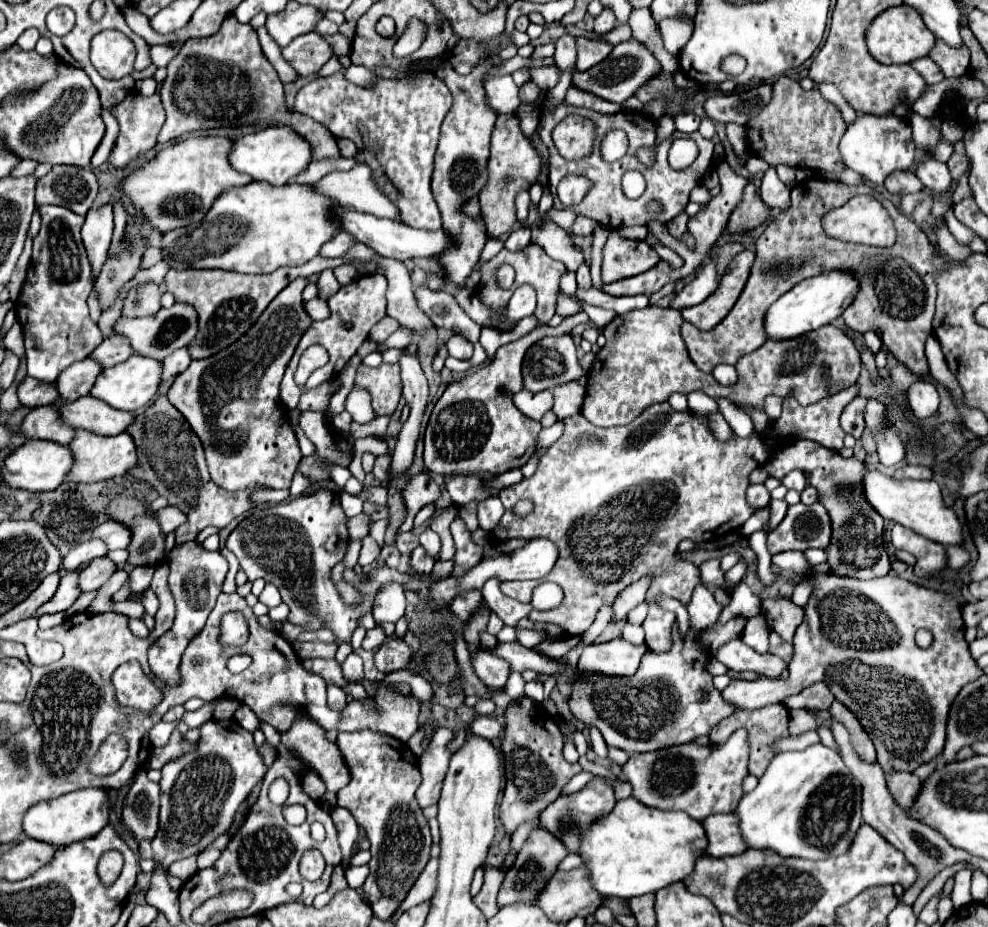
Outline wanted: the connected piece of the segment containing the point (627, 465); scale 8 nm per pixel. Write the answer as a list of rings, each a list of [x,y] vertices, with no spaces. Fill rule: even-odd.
[[[855,384],[855,386],[849,386],[847,390],[841,390],[841,392],[833,394],[833,396],[827,396],[827,398],[819,400],[817,404],[811,404],[811,406],[805,406],[805,408],[799,406],[799,404],[795,402],[795,398],[785,398],[785,402],[783,402],[783,414],[781,414],[781,418],[777,420],[777,432],[775,432],[773,436],[771,436],[771,434],[763,434],[763,436],[761,436],[759,432],[755,432],[751,438],[733,438],[733,440],[729,440],[729,442],[719,442],[719,440],[709,432],[707,422],[705,422],[703,418],[699,418],[697,414],[693,414],[693,412],[675,412],[669,404],[655,404],[655,406],[651,406],[647,412],[643,412],[637,420],[633,420],[631,424],[619,426],[619,428],[597,428],[597,426],[593,426],[591,422],[587,422],[587,420],[583,418],[583,414],[573,414],[573,416],[565,418],[565,420],[563,420],[563,424],[565,424],[563,436],[541,456],[541,462],[539,462],[537,472],[535,472],[531,478],[523,478],[517,486],[509,486],[509,488],[505,488],[505,490],[499,492],[499,498],[501,498],[503,506],[505,506],[505,512],[503,512],[501,520],[499,520],[499,524],[505,528],[505,538],[507,538],[507,540],[511,540],[511,538],[525,538],[525,540],[529,540],[529,538],[537,538],[537,536],[549,538],[551,542],[555,542],[555,544],[559,546],[559,560],[557,560],[555,568],[553,568],[545,578],[539,578],[539,580],[523,580],[523,582],[501,582],[501,584],[499,584],[499,590],[501,590],[505,596],[515,598],[515,600],[519,600],[519,602],[531,602],[531,594],[533,594],[533,590],[535,590],[541,582],[555,582],[555,584],[559,584],[559,586],[563,588],[563,592],[565,592],[563,602],[561,602],[557,608],[553,608],[553,610],[545,610],[545,612],[543,612],[543,610],[531,610],[531,620],[535,620],[535,622],[553,622],[553,624],[557,624],[559,628],[563,628],[567,636],[579,636],[579,634],[583,634],[583,632],[593,624],[593,620],[595,620],[595,616],[597,616],[597,612],[599,612],[599,608],[601,608],[603,604],[613,604],[615,598],[619,596],[619,592],[623,592],[629,584],[633,584],[635,580],[641,580],[643,576],[649,576],[649,578],[651,578],[651,584],[649,584],[647,598],[645,598],[645,602],[647,602],[647,606],[649,606],[649,618],[645,618],[645,644],[647,644],[647,648],[653,650],[653,652],[667,652],[667,650],[671,650],[671,644],[673,644],[671,634],[673,634],[675,614],[673,614],[673,612],[659,610],[659,606],[655,604],[655,596],[657,596],[657,594],[667,594],[667,596],[677,598],[683,606],[687,606],[689,600],[691,600],[693,588],[701,584],[699,566],[695,566],[693,562],[687,562],[687,560],[679,558],[679,556],[677,556],[677,552],[679,552],[677,544],[679,544],[681,540],[685,540],[685,538],[691,538],[691,540],[713,540],[713,538],[715,538],[715,540],[719,540],[719,538],[723,538],[729,530],[739,530],[739,526],[741,526],[751,514],[755,514],[755,508],[749,506],[749,502],[747,502],[747,498],[745,498],[745,490],[747,490],[747,486],[749,486],[749,478],[747,478],[749,472],[755,470],[755,468],[759,468],[759,466],[761,466],[761,460],[767,462],[767,458],[771,456],[773,444],[777,444],[777,442],[783,444],[789,436],[793,436],[793,430],[795,430],[795,438],[815,440],[815,442],[819,442],[819,444],[823,444],[823,446],[827,446],[827,448],[831,448],[831,450],[841,450],[841,448],[843,448],[843,436],[845,436],[845,432],[843,432],[841,426],[839,426],[839,416],[841,416],[841,412],[843,412],[843,408],[851,402],[851,398],[855,398],[857,392],[859,392],[859,388],[857,388],[857,384]],[[519,500],[531,500],[531,502],[533,502],[533,510],[531,510],[531,514],[527,514],[525,518],[519,518],[519,516],[513,512],[513,508],[515,508],[515,504],[517,504]]]

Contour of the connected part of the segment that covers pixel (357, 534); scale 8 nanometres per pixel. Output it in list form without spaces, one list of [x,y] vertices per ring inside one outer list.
[[[365,512],[349,518],[347,520],[349,538],[365,538],[369,534],[369,526],[371,526],[371,516],[365,514]]]

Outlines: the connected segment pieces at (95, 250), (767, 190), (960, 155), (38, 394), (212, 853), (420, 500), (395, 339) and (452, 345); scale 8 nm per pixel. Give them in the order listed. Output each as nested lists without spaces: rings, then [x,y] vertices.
[[[107,204],[99,210],[89,210],[81,234],[83,234],[83,244],[87,250],[93,280],[95,280],[101,272],[101,266],[107,260],[107,250],[111,244],[111,234],[113,234],[113,210],[111,210],[111,206]]]
[[[769,166],[769,170],[765,172],[763,180],[761,180],[761,198],[779,210],[787,210],[791,206],[791,198],[789,198],[789,188],[779,180],[775,166]]]
[[[959,140],[959,142],[953,144],[953,154],[951,154],[947,166],[949,166],[951,176],[955,180],[965,172],[965,168],[967,168],[967,156],[965,156],[965,144],[963,144],[963,140]]]
[[[27,376],[19,386],[17,386],[17,396],[19,396],[19,402],[23,406],[29,406],[29,408],[37,408],[37,406],[47,406],[47,404],[53,404],[59,394],[55,390],[53,384],[47,384],[47,382],[39,382],[31,376]]]
[[[215,848],[205,849],[197,857],[198,869],[211,867],[219,858],[221,851]]]
[[[429,474],[413,476],[403,488],[403,498],[405,498],[405,504],[407,504],[408,516],[398,529],[398,532],[405,533],[411,530],[417,512],[423,506],[431,504],[431,500],[437,500],[439,496],[441,496],[441,488]]]
[[[399,326],[397,332],[393,332],[383,344],[379,344],[379,352],[383,352],[383,348],[387,346],[407,346],[407,334],[413,336],[413,330],[407,326]]]
[[[457,334],[447,342],[447,350],[449,350],[449,356],[453,356],[457,360],[469,360],[473,354],[473,346]]]

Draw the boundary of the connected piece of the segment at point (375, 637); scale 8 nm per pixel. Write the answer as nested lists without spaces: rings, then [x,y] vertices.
[[[375,626],[373,630],[367,630],[367,636],[363,640],[363,650],[375,650],[377,646],[381,646],[385,642],[385,632],[381,626]]]

